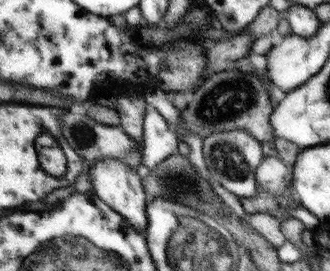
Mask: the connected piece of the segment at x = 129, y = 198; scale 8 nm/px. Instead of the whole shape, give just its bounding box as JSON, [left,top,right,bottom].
[89,159,147,234]

